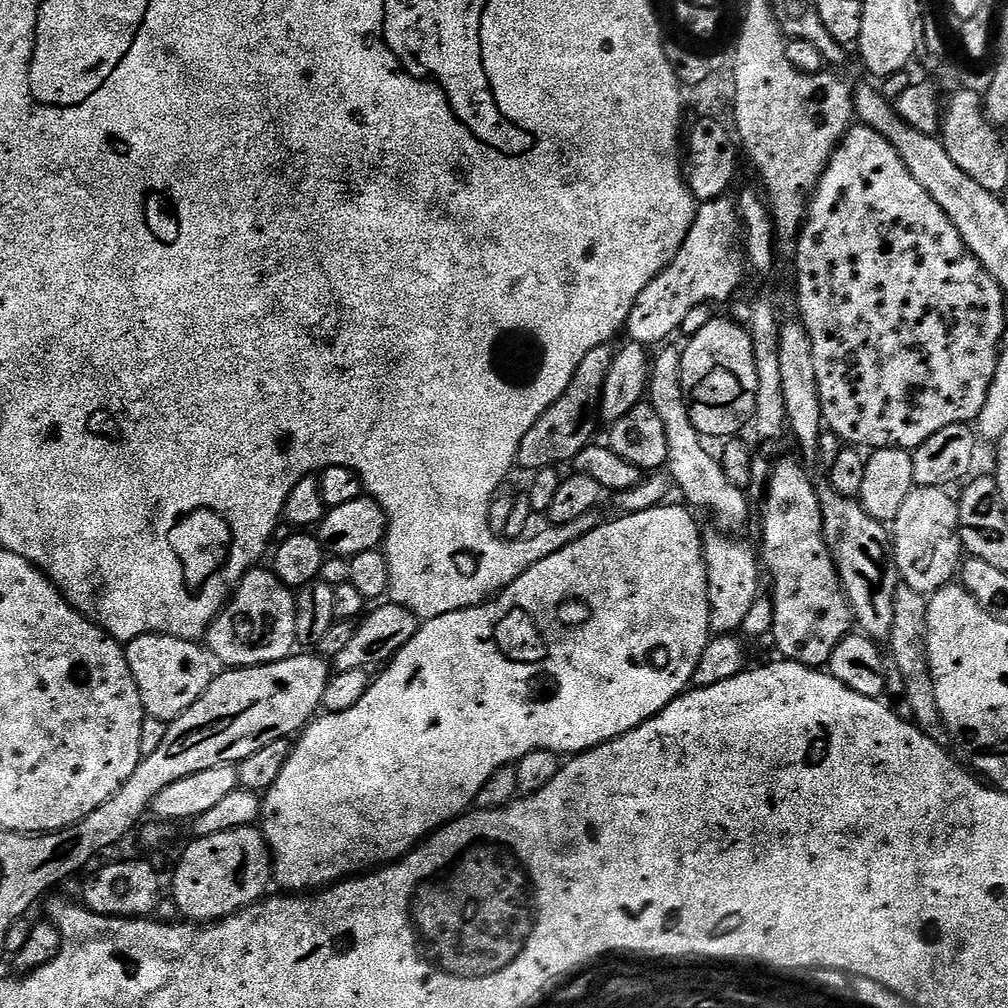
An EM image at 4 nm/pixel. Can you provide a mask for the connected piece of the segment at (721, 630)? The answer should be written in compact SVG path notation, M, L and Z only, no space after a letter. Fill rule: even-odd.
M712 530L709 536L707 533L703 537L711 631L716 634L739 633L742 622L746 622L746 614L750 614L750 606L754 606L758 599L759 592L756 591L760 588L762 568L758 563L757 553L752 553L746 545L739 544L736 540L739 539L719 530Z

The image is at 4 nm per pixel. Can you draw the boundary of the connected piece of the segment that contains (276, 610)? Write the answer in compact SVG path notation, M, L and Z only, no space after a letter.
M264 566L251 568L243 576L239 586L232 593L232 599L224 605L224 611L217 616L206 633L207 651L217 661L220 659L224 663L225 669L253 668L259 664L273 664L293 655L294 649L297 647L296 598L293 589L287 588L276 576L275 571L265 568Z

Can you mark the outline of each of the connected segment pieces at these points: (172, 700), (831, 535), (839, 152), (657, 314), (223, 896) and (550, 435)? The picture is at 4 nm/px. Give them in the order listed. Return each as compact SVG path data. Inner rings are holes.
M139 636L127 641L126 655L130 670L134 674L134 682L138 686L138 694L142 698L145 713L154 720L165 722L177 720L183 712L190 710L190 706L194 706L194 702L198 702L198 698L202 698L202 694L206 694L214 675L213 661L209 653L199 643L191 640L173 636Z
M830 486L821 487L819 493L824 541L840 575L848 605L852 607L855 627L871 640L887 641L898 607L898 575L890 555L889 529L870 518L859 499L842 496Z
M853 126L848 129L844 139L841 140L840 145L836 148L832 161L828 163L827 170L822 174L822 178L816 183L815 189L811 193L804 227L801 228L800 235L794 241L794 247L796 247L796 308L800 311L798 320L803 327L804 333L808 335L810 346L812 347L814 374L818 378L818 394L822 402L822 414L824 415L827 431L833 432L845 445L859 446L864 450L875 450L877 448L906 448L914 450L919 444L926 442L926 438L938 434L938 430L946 430L946 426L954 426L955 424L971 425L979 418L982 406L986 406L986 394L990 394L990 382L994 382L994 374L998 366L998 358L1000 357L1000 343L1006 339L1006 332L1004 332L1005 293L1001 292L1000 287L994 282L994 278L990 278L988 271L968 253L968 248L962 242L954 222L950 222L950 218L946 218L942 206L938 206L938 202L934 202L934 198L930 198L930 194L926 194L926 190L922 190L922 186L918 186L918 182L914 182L910 170L906 170L902 158L894 150L894 146L890 146L890 142L886 142L886 138L882 138L882 134L878 134L874 130L863 126Z
M731 199L710 200L697 207L690 234L686 234L686 242L682 242L682 250L678 250L670 266L659 272L654 282L638 294L630 310L626 336L628 332L627 339L631 343L663 345L681 331L690 310L714 300L728 300L739 290L745 273L741 249L736 249L736 228L738 230L737 205Z
M259 827L226 830L191 842L193 844L181 854L176 877L172 880L172 896L184 915L181 917L192 922L215 922L265 899L267 892L264 891L274 880L274 865Z
M608 346L595 348L586 354L586 358L582 358L582 363L578 370L574 370L574 378L570 378L570 386L566 386L562 398L558 398L558 402L554 402L554 406L550 406L550 410L546 410L546 414L542 414L542 418L530 426L530 434L522 438L522 446L516 455L519 467L529 468L529 473L535 474L543 468L567 465L581 450L593 443L592 435L596 432L596 424L598 425L602 390L606 386L606 374L610 374L614 355L613 349L610 349Z

